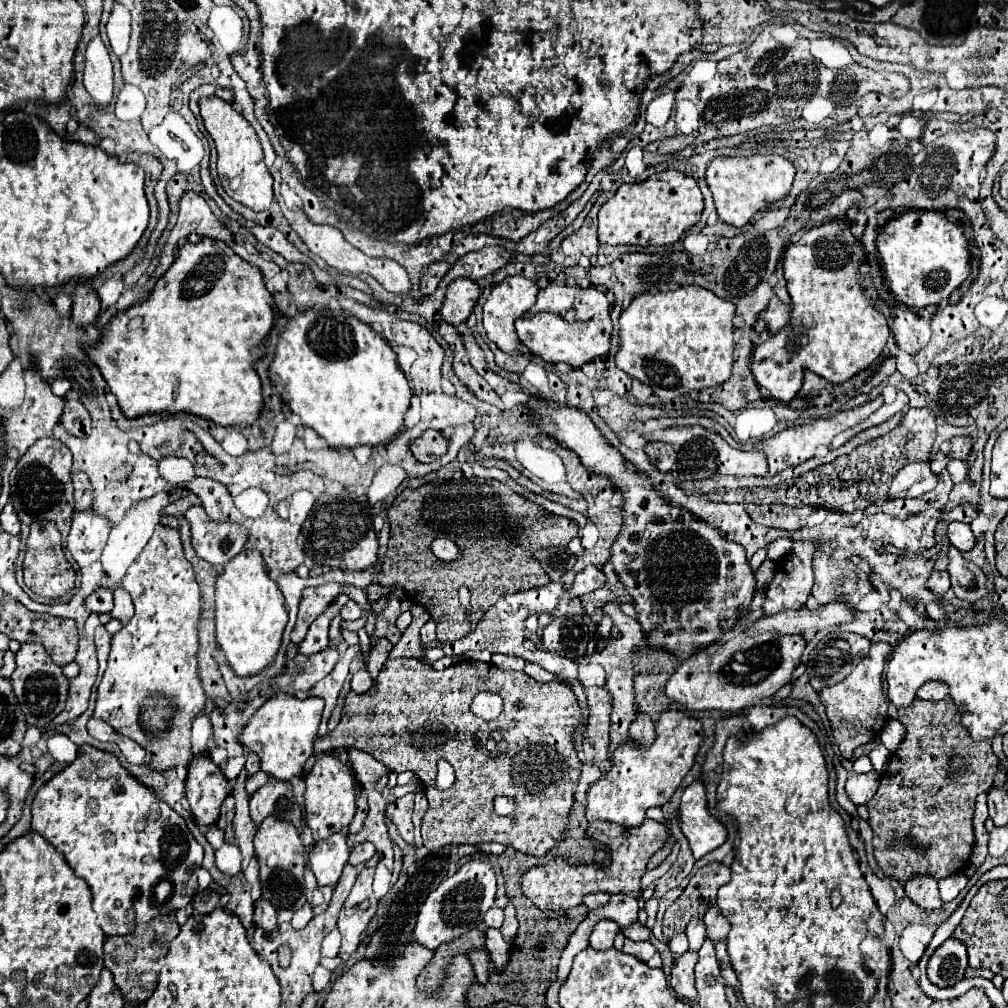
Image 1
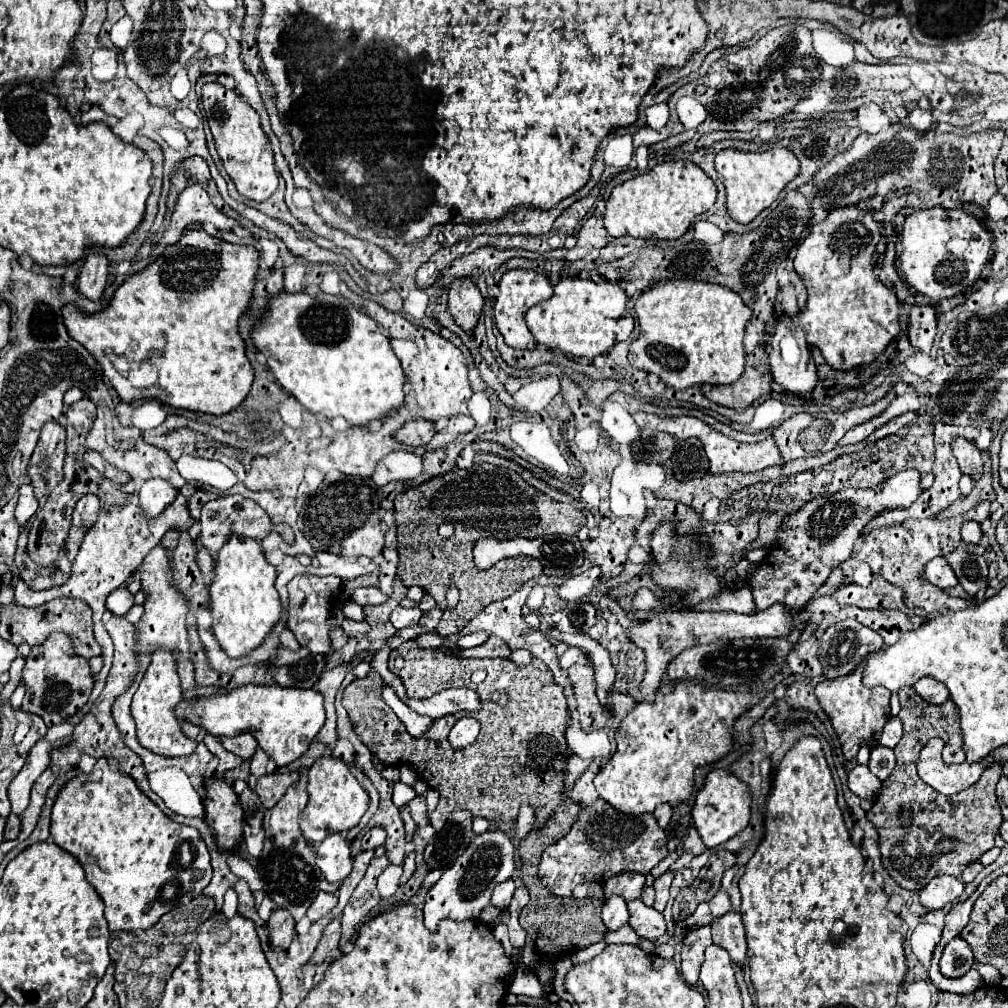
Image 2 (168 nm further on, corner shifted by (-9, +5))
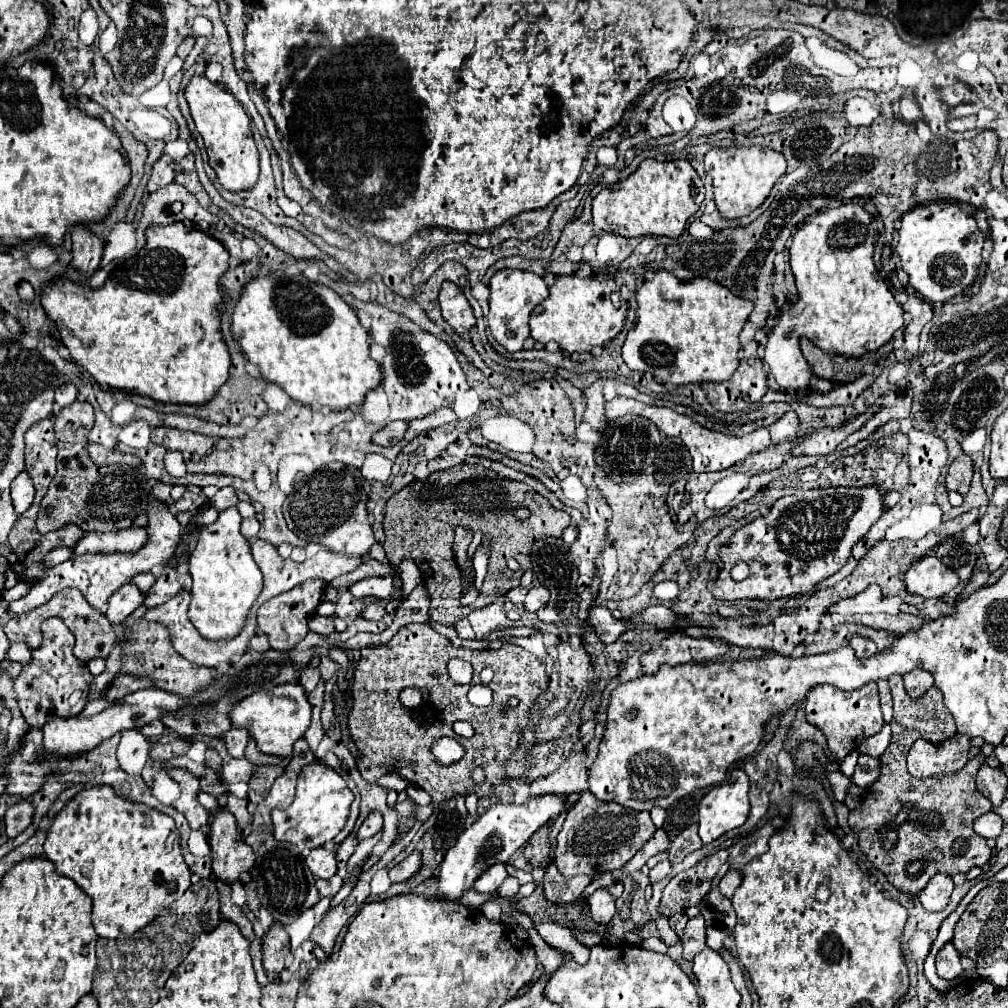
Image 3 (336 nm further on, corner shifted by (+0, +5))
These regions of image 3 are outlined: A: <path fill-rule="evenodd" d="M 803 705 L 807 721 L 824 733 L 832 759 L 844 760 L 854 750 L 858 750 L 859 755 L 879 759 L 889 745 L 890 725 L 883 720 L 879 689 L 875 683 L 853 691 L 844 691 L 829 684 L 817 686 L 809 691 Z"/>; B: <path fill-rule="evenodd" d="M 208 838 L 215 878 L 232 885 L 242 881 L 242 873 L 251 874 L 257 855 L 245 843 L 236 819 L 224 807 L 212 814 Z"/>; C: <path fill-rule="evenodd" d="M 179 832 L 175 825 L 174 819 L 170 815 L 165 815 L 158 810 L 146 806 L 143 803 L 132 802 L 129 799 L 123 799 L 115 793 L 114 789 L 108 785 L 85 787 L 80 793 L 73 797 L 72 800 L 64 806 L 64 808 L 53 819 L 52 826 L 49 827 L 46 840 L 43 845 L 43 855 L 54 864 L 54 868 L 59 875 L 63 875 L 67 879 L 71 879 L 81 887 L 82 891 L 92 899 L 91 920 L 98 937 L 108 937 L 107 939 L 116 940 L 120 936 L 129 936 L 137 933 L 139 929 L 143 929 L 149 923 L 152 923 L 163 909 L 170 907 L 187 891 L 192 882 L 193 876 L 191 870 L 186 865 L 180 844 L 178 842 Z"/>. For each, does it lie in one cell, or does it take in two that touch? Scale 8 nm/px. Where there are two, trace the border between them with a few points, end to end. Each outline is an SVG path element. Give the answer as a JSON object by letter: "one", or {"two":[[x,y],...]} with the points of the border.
{"A":{"two":[[884,723],[874,734],[868,736],[857,749]]},"B":"one","C":"one"}

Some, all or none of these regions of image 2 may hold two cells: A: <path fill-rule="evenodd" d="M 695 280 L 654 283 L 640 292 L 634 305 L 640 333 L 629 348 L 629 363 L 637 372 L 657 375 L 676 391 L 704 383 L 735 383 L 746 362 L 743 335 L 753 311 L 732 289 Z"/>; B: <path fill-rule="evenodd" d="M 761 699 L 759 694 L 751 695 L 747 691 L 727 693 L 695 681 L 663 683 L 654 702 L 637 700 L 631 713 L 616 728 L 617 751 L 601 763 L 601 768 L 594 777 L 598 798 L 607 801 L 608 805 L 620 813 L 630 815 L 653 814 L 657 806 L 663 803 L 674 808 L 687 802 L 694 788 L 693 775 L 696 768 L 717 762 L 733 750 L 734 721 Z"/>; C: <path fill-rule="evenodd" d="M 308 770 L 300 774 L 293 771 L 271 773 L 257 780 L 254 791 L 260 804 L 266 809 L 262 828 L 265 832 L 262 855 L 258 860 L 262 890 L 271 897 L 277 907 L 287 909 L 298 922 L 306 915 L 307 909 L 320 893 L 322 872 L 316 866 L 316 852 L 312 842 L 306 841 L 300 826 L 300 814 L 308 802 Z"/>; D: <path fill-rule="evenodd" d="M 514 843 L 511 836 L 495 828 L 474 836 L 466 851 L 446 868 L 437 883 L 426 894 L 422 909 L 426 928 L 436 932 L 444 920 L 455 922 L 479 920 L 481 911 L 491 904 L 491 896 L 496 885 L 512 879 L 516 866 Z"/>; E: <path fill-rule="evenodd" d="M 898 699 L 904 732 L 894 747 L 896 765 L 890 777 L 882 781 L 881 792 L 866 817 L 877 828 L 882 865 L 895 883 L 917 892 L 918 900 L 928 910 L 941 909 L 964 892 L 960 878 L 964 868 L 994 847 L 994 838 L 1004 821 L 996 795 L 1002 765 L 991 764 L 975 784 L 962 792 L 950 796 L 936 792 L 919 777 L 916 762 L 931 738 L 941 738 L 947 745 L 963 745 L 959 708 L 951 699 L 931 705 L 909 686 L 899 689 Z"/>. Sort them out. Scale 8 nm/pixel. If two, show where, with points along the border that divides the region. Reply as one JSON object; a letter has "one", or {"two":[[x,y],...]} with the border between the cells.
{"A":"one","B":"one","C":{"two":[[300,774],[299,780],[271,808],[266,810]]},"D":"one","E":{"two":[[959,878],[950,874],[935,876],[917,893]]}}

